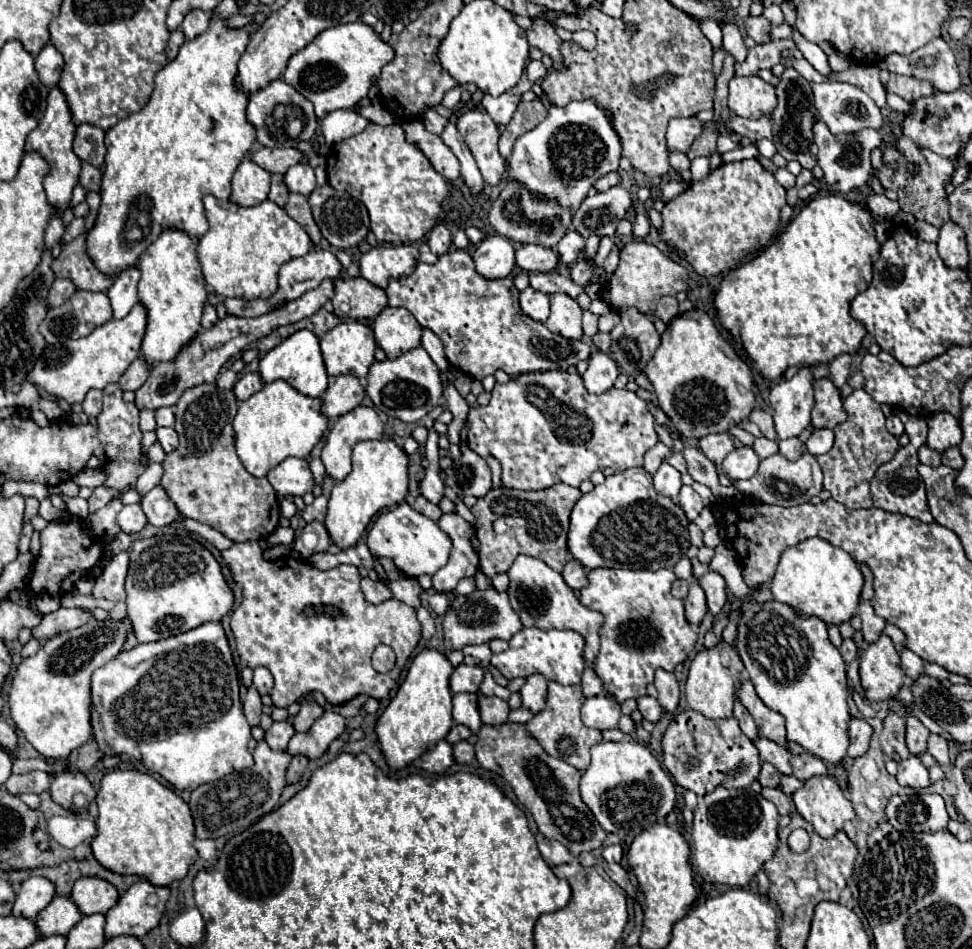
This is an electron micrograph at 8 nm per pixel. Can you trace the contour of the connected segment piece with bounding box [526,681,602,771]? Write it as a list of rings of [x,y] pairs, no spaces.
[[[550,681],[548,683],[546,707],[540,713],[536,713],[534,719],[530,719],[526,723],[526,729],[532,735],[536,735],[538,743],[548,751],[548,755],[566,761],[568,765],[576,767],[578,771],[584,771],[590,765],[590,747],[602,741],[602,733],[586,727],[580,719],[580,709],[582,709],[584,701],[586,701],[586,697],[584,697],[580,685],[564,687],[560,683]]]

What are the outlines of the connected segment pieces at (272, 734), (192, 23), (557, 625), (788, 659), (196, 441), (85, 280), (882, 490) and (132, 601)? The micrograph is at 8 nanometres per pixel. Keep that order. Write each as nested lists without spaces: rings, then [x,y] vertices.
[[[280,721],[280,723],[272,723],[272,727],[266,731],[266,743],[272,749],[286,749],[288,741],[294,735],[294,727],[288,721]]]
[[[192,9],[192,11],[184,17],[184,23],[182,23],[184,35],[186,35],[188,39],[194,39],[194,37],[198,37],[200,33],[204,33],[204,31],[208,29],[210,17],[212,17],[212,13],[208,13],[208,11]]]
[[[520,555],[508,571],[510,575],[510,603],[512,609],[520,615],[524,627],[540,627],[540,629],[572,629],[586,639],[584,659],[592,663],[600,649],[600,629],[604,625],[604,617],[598,611],[584,607],[576,593],[566,585],[562,575],[548,567],[544,561]]]
[[[768,601],[760,605],[748,607],[744,611],[740,623],[738,623],[738,637],[736,637],[736,651],[750,675],[750,681],[758,693],[758,697],[774,711],[782,713],[786,717],[786,731],[788,741],[794,741],[802,745],[806,751],[814,753],[816,757],[828,761],[828,763],[840,763],[846,757],[848,749],[848,723],[850,713],[846,705],[848,697],[848,679],[846,679],[846,663],[838,651],[828,639],[826,623],[814,615],[800,615],[798,609]]]
[[[214,383],[188,389],[174,409],[174,429],[180,437],[180,445],[166,455],[160,485],[184,517],[206,523],[238,543],[268,537],[278,527],[280,507],[268,479],[250,475],[236,455],[236,437],[232,429],[236,409],[238,401],[234,393]]]
[[[86,233],[62,247],[60,257],[52,263],[52,271],[56,277],[72,279],[78,289],[86,291],[108,291],[114,283],[114,275],[102,273],[90,259],[86,249]]]
[[[898,411],[898,417],[906,427],[906,435],[910,437],[910,443],[906,447],[900,447],[892,461],[878,467],[876,477],[870,483],[872,501],[874,501],[874,507],[878,507],[878,509],[898,513],[898,515],[906,515],[906,517],[914,517],[914,519],[920,519],[922,523],[932,523],[934,519],[932,519],[932,513],[930,513],[928,501],[926,501],[926,487],[924,487],[924,481],[920,479],[920,473],[916,471],[916,467],[920,463],[918,461],[918,449],[926,443],[928,425],[926,425],[924,417],[908,415],[906,411]]]
[[[164,533],[134,541],[126,593],[128,617],[140,643],[168,639],[202,623],[220,621],[234,605],[234,591],[226,583],[216,557],[200,541],[184,533]]]

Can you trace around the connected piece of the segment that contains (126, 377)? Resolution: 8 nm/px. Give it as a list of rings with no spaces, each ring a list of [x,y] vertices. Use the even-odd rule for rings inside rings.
[[[140,355],[128,369],[126,373],[120,377],[118,385],[124,389],[124,391],[138,391],[144,381],[148,379],[148,373],[150,373],[150,363],[144,359],[144,355]]]

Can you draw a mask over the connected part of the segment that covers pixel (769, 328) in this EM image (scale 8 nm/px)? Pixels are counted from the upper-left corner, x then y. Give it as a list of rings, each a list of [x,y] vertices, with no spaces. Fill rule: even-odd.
[[[840,195],[816,197],[816,199],[812,199],[812,201],[790,221],[790,225],[786,227],[782,235],[780,235],[770,247],[766,247],[766,249],[764,249],[758,257],[754,257],[752,261],[748,261],[748,263],[744,263],[742,267],[738,267],[738,269],[734,269],[734,271],[728,273],[728,277],[722,281],[722,285],[720,285],[720,289],[718,289],[716,297],[714,297],[714,305],[716,305],[716,309],[718,309],[720,323],[731,333],[735,341],[740,340],[742,337],[742,345],[744,345],[744,349],[748,351],[748,355],[752,357],[754,367],[756,367],[766,379],[774,379],[774,381],[782,379],[786,367],[792,367],[792,365],[802,367],[802,365],[814,365],[814,363],[830,363],[836,355],[842,355],[842,353],[854,355],[854,353],[858,351],[858,347],[860,347],[862,337],[866,335],[866,329],[864,329],[864,325],[862,325],[860,321],[856,321],[856,319],[850,317],[850,303],[852,303],[852,299],[858,295],[860,285],[862,285],[864,281],[866,281],[866,283],[872,281],[872,263],[874,263],[872,259],[874,259],[878,253],[880,253],[880,243],[876,241],[874,219],[872,219],[870,211],[866,211],[866,209],[864,209],[862,205],[858,205],[858,203],[846,201],[846,199],[840,197]]]

